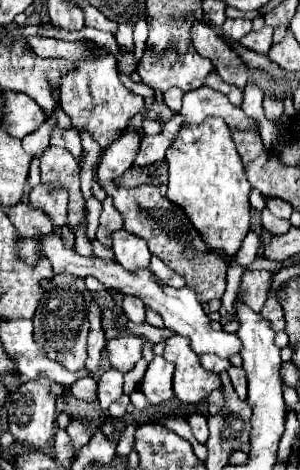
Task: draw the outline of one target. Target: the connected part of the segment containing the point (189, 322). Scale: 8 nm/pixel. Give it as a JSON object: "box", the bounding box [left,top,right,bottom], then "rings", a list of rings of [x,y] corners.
{"box":[19,234,241,358],"rings":[[[49,234],[43,238],[43,242],[35,240],[35,238],[25,238],[21,240],[19,246],[19,256],[27,262],[35,262],[39,254],[45,254],[51,260],[53,272],[61,274],[61,272],[69,272],[75,276],[95,276],[105,288],[113,288],[119,290],[121,294],[133,294],[139,296],[147,306],[151,306],[155,312],[159,312],[163,316],[165,328],[173,330],[179,336],[187,336],[191,340],[191,348],[197,354],[205,354],[205,352],[213,352],[221,358],[231,358],[235,354],[241,352],[241,340],[237,338],[237,334],[225,334],[223,330],[213,330],[209,324],[209,318],[205,316],[201,304],[197,302],[197,296],[193,294],[191,288],[171,288],[165,286],[163,282],[159,282],[157,278],[153,278],[153,274],[146,268],[140,268],[135,272],[127,272],[119,262],[115,260],[105,260],[99,256],[81,256],[75,252],[75,248],[71,248],[69,244],[65,244],[65,240],[61,238],[61,234]]]}

